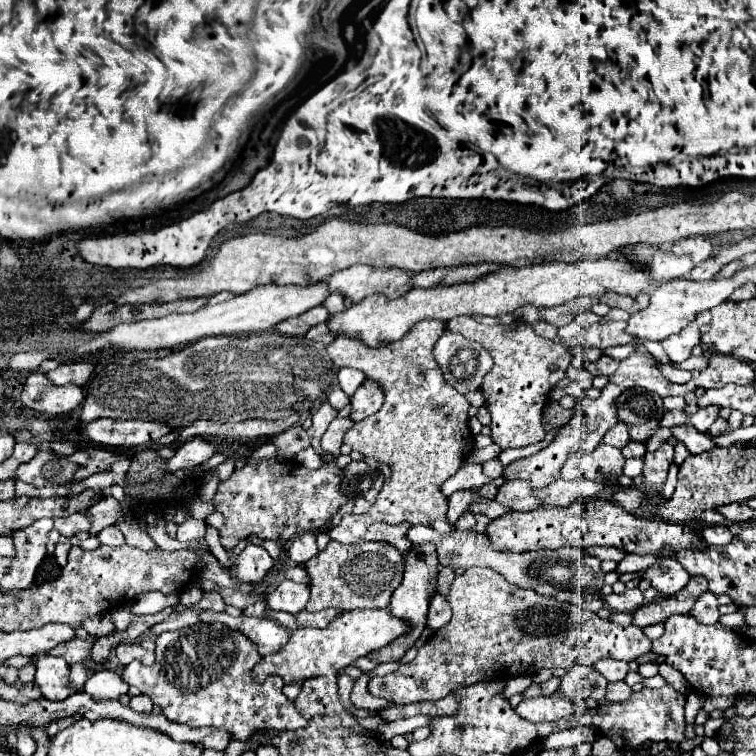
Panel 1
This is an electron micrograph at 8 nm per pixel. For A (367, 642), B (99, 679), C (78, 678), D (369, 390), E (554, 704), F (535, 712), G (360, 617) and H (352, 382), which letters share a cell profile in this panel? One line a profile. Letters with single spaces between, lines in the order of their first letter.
A G
B
C
D
E F
H

